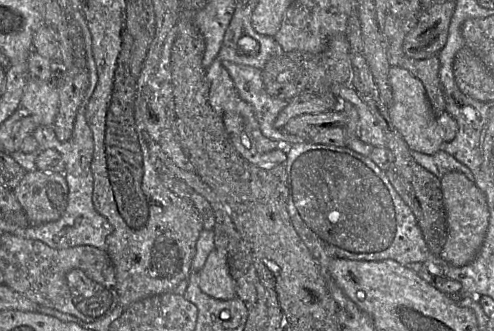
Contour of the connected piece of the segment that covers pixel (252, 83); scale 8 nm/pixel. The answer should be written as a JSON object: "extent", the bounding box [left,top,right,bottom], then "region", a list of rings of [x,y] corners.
{"extent":[222,61,305,143],"region":[[[223,61],[222,64],[232,78],[239,97],[253,108],[264,136],[282,143],[304,141],[305,138],[275,127],[274,122],[288,101],[273,98],[266,92],[260,69],[230,61]]]}

